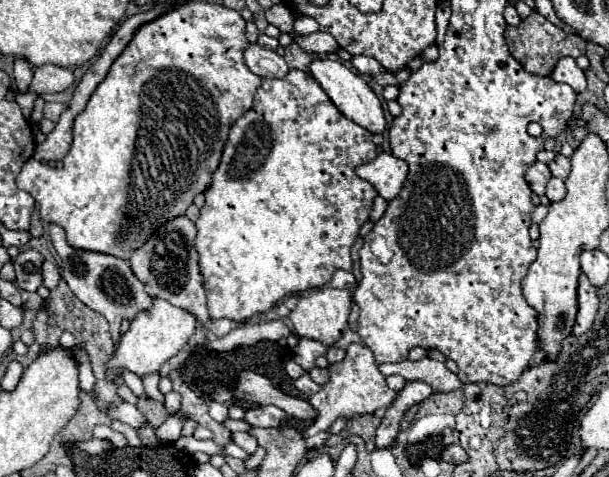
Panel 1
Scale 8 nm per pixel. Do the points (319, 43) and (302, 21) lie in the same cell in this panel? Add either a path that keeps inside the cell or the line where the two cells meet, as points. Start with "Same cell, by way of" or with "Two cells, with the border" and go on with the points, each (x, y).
Two cells, with the border (293, 35), (295, 35), (296, 37), (303, 37), (309, 36), (309, 34), (314, 34), (315, 32), (320, 31)

